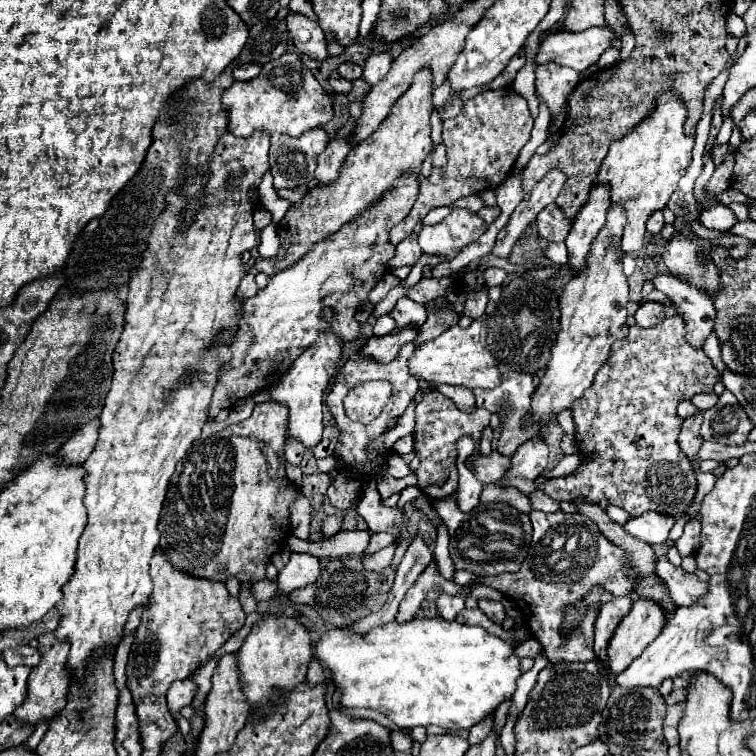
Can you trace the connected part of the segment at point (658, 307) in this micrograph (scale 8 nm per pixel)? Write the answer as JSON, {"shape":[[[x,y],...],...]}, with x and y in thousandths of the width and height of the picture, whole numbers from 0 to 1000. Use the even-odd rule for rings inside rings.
{"shape":[[[857,399],[857,402],[849,402],[841,413],[841,426],[844,431],[849,434],[862,434],[868,429],[873,429],[878,423],[878,402],[873,399]]]}

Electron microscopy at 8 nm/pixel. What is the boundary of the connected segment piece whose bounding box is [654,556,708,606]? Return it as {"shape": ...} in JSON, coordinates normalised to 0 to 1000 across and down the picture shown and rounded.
{"shape":[[[868,735],[865,759],[881,772],[884,788],[894,802],[915,802],[937,780],[934,770],[926,770],[921,759],[905,757],[902,749],[889,749],[881,735]]]}

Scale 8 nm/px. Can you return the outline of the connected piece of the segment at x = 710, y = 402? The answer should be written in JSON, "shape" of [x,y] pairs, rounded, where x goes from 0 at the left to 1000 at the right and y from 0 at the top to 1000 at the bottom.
{"shape":[[[939,519],[939,521],[921,521],[921,524],[915,526],[915,534],[918,534],[923,542],[937,542],[937,540],[942,540],[947,532],[950,532],[950,524],[947,524],[944,519]]]}

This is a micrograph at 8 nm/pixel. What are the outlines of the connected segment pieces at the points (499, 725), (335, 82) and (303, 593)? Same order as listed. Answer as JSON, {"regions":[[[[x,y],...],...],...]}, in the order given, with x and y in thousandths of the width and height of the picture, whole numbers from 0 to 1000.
{"regions":[[[[669,926],[669,929],[661,931],[661,934],[659,934],[659,937],[655,940],[652,966],[659,971],[661,971],[663,966],[665,964],[669,956],[671,943],[676,931],[677,931],[677,926]]],[[[440,94],[437,101],[435,108],[442,122],[460,124],[466,119],[466,108],[455,106],[446,94]]],[[[407,772],[402,778],[394,778],[384,786],[384,794],[388,798],[405,799],[415,802],[418,799],[418,772]]]]}

